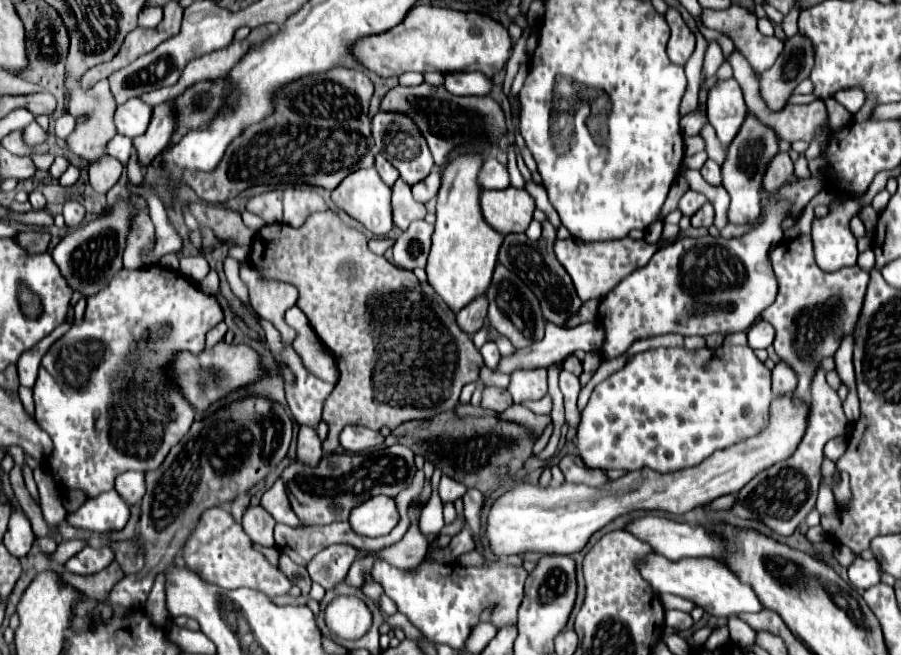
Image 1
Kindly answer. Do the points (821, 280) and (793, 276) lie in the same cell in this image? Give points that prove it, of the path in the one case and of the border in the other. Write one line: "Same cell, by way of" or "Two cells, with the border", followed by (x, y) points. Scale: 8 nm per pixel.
Same cell, by way of (820, 277)

